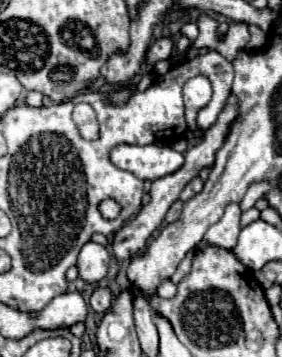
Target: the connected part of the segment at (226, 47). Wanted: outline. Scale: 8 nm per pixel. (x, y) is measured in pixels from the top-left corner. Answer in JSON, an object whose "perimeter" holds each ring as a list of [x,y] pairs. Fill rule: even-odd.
{"perimeter":[[[230,22],[230,30],[228,30],[226,38],[222,42],[218,42],[216,52],[220,52],[228,60],[234,60],[236,54],[244,50],[248,40],[250,40],[248,24],[244,24],[244,22]]]}

